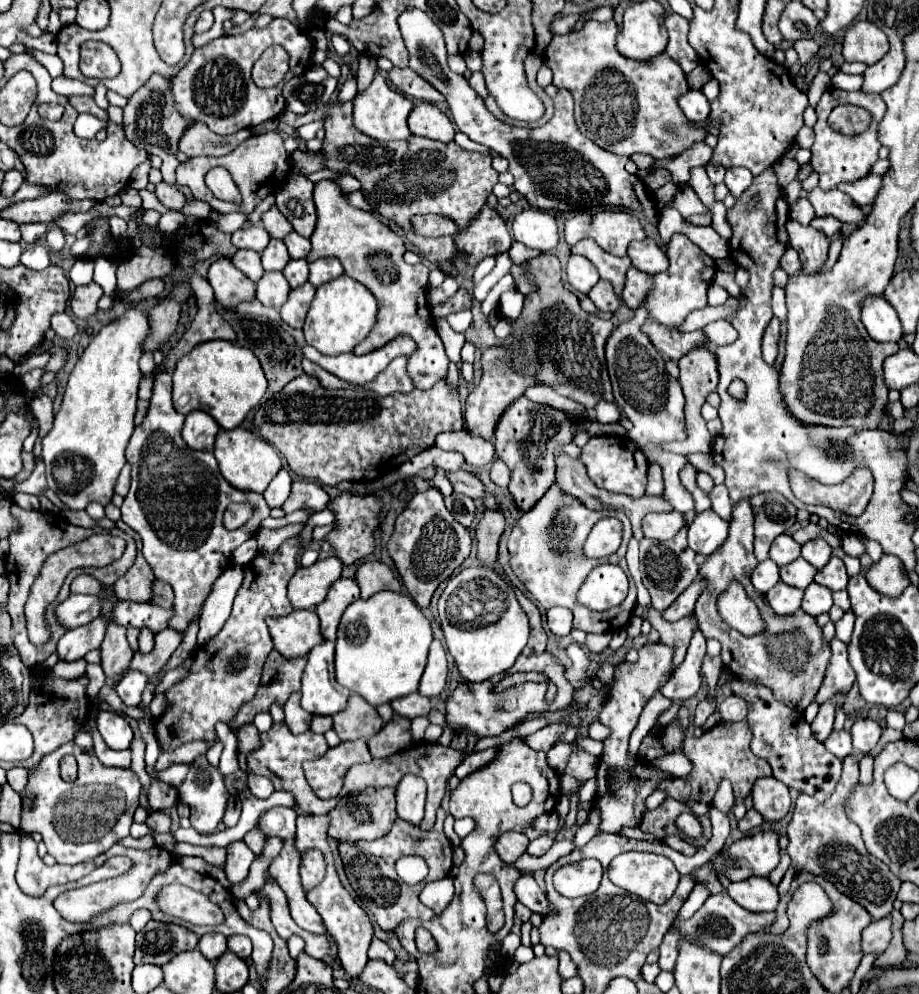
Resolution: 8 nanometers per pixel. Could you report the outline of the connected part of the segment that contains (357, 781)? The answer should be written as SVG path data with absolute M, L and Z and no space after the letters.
M421 742L419 746L413 748L405 748L403 752L397 752L389 758L373 758L367 764L357 764L353 766L347 776L345 776L345 786L343 786L343 794L349 796L353 792L365 790L365 788L396 788L402 777L406 774L417 774L427 782L427 806L425 806L425 822L423 828L431 828L435 822L435 810L441 806L441 800L447 792L447 782L449 776L453 776L455 768L463 762L463 758L467 754L475 752L473 748L463 748L463 750L455 750L451 746L441 746L435 742Z

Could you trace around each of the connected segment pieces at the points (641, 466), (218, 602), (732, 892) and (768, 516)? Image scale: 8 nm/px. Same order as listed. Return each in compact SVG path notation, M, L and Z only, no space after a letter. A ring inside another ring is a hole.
M593 436L583 448L583 462L587 474L597 488L607 492L621 492L631 498L641 498L647 486L647 464L645 454L627 436Z
M235 564L219 578L219 582L213 584L213 590L205 600L199 616L199 634L197 634L199 644L207 644L207 640L219 634L219 630L223 628L225 620L231 614L231 606L241 588L241 582L243 582L243 566Z
M751 876L741 882L731 882L727 886L727 894L743 908L751 912L771 912L777 908L779 892L767 878Z
M763 492L749 502L755 516L755 556L763 562L769 558L773 540L795 524L797 508L779 492Z

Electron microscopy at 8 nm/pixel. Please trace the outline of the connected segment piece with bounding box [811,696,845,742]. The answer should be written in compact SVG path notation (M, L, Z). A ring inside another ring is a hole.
M835 696L831 700L827 700L823 706L819 706L819 714L811 724L813 736L819 742L825 742L827 736L833 732L833 720L835 720L835 712L837 708L841 708L845 704L845 696Z

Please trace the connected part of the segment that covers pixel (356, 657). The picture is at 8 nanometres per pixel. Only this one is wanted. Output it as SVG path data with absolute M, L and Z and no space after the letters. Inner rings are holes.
M377 592L369 600L357 600L347 608L337 632L335 650L335 678L341 686L363 696L371 706L381 706L395 698L417 692L421 674L427 662L427 650L431 644L431 624L419 610L419 606L401 592Z

